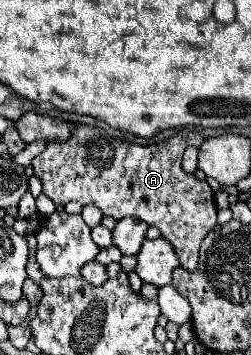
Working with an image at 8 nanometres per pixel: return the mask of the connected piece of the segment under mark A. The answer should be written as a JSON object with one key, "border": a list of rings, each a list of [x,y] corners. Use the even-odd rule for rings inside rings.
{"border":[[[76,124],[72,128],[70,140],[48,142],[46,150],[32,160],[32,168],[34,174],[44,182],[44,194],[54,204],[68,204],[70,200],[76,200],[82,206],[94,204],[104,212],[104,216],[112,216],[116,220],[132,216],[146,222],[148,226],[156,226],[162,232],[162,236],[176,248],[182,268],[196,270],[200,244],[206,238],[206,234],[216,226],[216,206],[210,186],[204,180],[198,180],[194,174],[186,174],[180,162],[186,146],[200,146],[202,140],[204,138],[198,132],[184,130],[182,134],[176,134],[160,144],[140,146],[124,140],[98,140],[98,128]]]}

